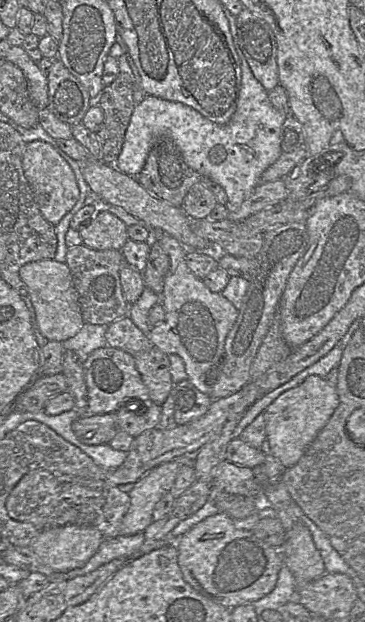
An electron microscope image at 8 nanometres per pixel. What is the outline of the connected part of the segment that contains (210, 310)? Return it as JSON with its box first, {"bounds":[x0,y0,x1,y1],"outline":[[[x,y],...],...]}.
{"bounds":[148,232,238,396],"outline":[[[153,232],[161,247],[170,258],[170,268],[164,279],[161,304],[165,310],[163,322],[148,333],[152,345],[165,354],[177,354],[183,360],[187,379],[201,393],[209,396],[211,386],[206,384],[208,370],[221,362],[226,336],[233,327],[238,310],[221,293],[210,291],[202,279],[188,268],[185,256],[187,249],[176,238],[161,232]]]}

